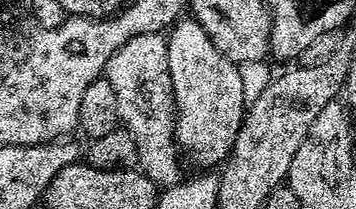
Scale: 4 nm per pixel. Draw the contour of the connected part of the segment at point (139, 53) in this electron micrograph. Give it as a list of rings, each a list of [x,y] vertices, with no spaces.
[[[158,33],[130,38],[110,55],[103,76],[118,95],[118,115],[136,144],[139,168],[158,187],[177,184],[181,154],[176,143],[176,97],[172,94],[167,40]]]

